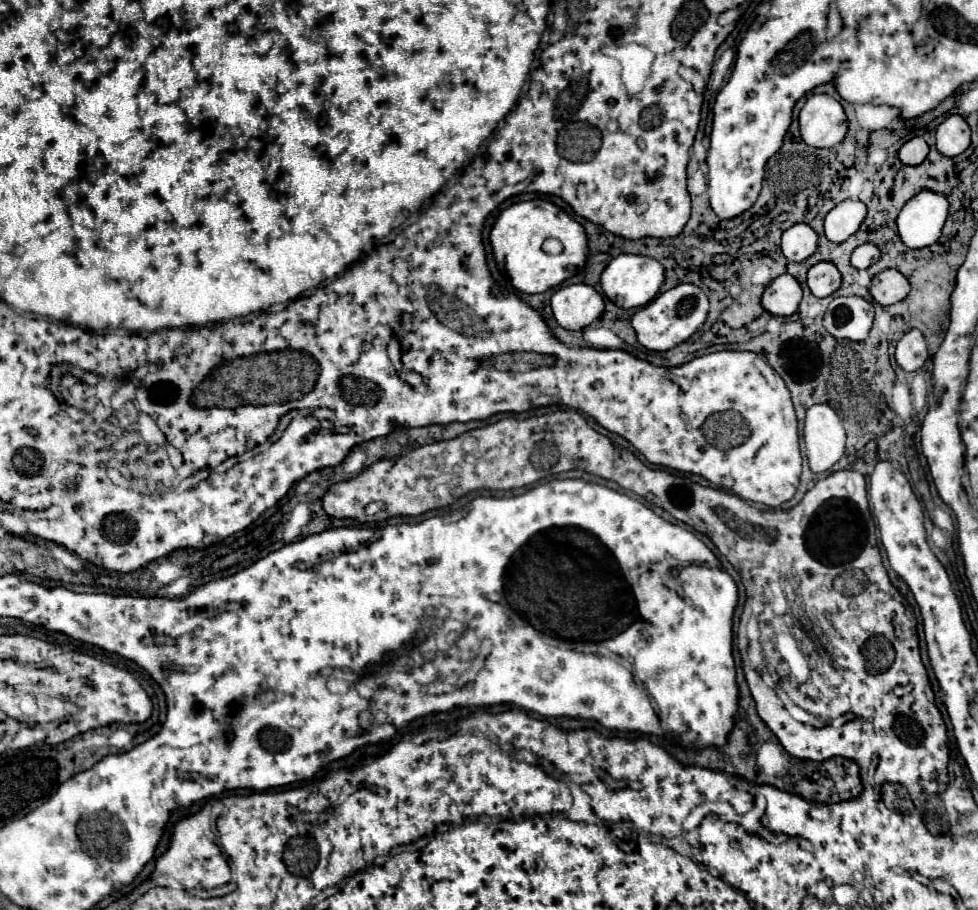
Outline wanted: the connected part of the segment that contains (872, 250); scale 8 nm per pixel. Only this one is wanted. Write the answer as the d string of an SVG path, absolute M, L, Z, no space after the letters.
M863 243L863 245L859 245L859 247L853 251L853 255L851 255L851 265L853 265L855 269L869 269L873 263L879 261L879 257L881 257L881 251L879 251L877 245L873 245L873 243Z

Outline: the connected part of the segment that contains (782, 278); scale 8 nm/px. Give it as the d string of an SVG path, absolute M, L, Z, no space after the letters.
M783 273L765 287L761 303L765 311L773 315L793 315L799 307L801 297L803 297L803 289L799 281L793 275Z

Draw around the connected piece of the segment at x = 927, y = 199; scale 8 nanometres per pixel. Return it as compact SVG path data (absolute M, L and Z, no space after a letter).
M923 189L905 203L897 217L901 241L911 249L923 249L933 245L941 237L947 213L947 197L943 197L943 193Z

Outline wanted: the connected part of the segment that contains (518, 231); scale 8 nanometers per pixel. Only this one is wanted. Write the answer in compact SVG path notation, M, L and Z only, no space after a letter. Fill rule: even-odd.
M543 199L523 201L505 209L497 217L489 239L499 269L511 277L513 287L521 293L543 293L557 287L565 279L579 273L587 263L587 233L583 225L571 219L555 203ZM549 237L557 237L565 245L561 255L549 255L541 249L543 241Z

